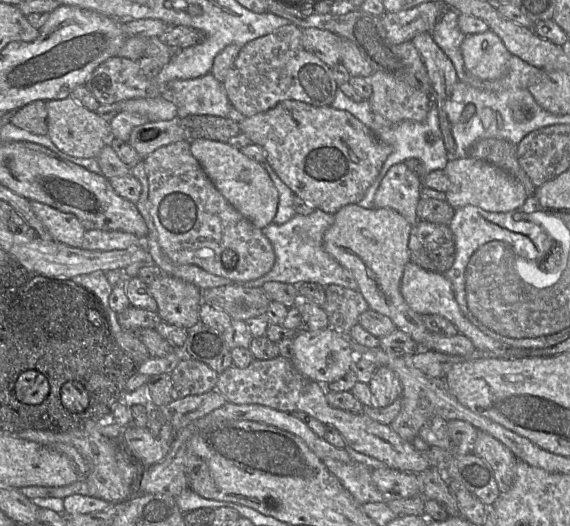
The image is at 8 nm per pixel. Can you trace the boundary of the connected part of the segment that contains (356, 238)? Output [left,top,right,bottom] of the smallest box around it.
[324,204,431,345]

